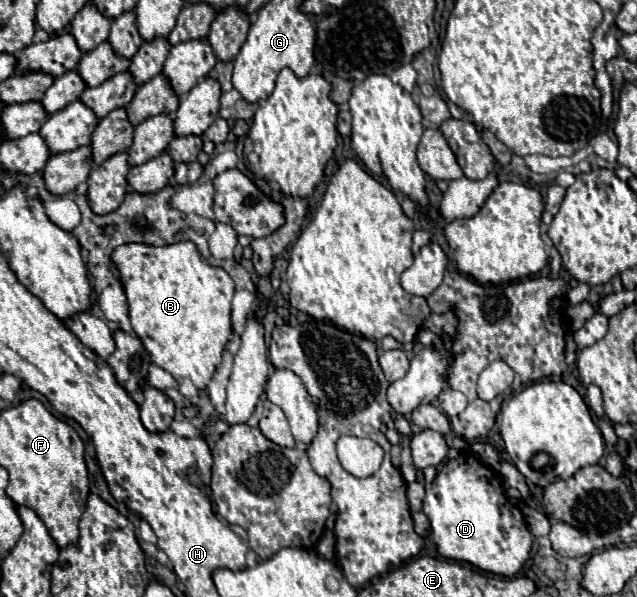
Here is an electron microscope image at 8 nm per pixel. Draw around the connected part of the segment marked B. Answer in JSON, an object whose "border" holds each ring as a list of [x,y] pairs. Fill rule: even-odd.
{"border":[[[175,242],[167,246],[123,244],[111,254],[111,262],[119,272],[123,292],[129,302],[129,320],[135,336],[147,348],[151,360],[167,370],[175,380],[189,378],[199,390],[205,390],[211,376],[221,366],[223,352],[233,338],[231,298],[235,284],[223,268],[213,268],[199,256],[193,242]]]}

